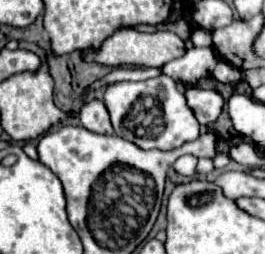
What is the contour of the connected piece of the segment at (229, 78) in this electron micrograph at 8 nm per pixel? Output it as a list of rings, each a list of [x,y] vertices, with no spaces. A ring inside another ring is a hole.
[[[220,59],[212,71],[212,77],[220,83],[238,83],[238,81],[242,81],[242,71],[238,67],[234,67],[232,63]]]

